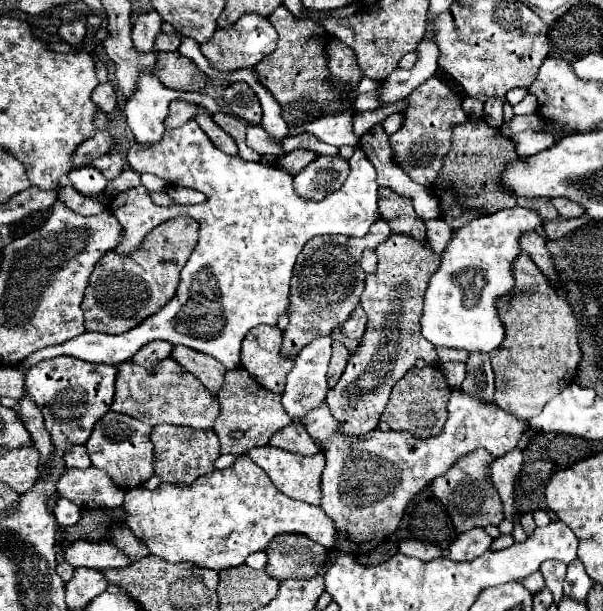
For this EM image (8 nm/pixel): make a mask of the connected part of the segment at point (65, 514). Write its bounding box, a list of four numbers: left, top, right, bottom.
[55,497,81,527]

